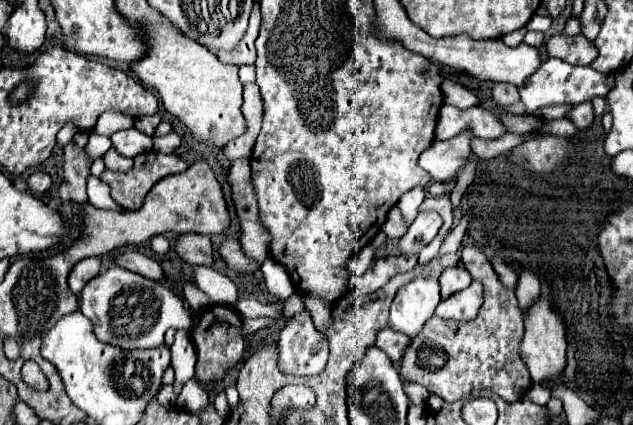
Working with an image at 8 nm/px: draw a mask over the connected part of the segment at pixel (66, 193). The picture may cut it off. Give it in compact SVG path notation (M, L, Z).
M74 142L64 146L64 182L60 186L60 198L76 204L88 202L86 180L90 176L92 160L84 148L78 148Z

